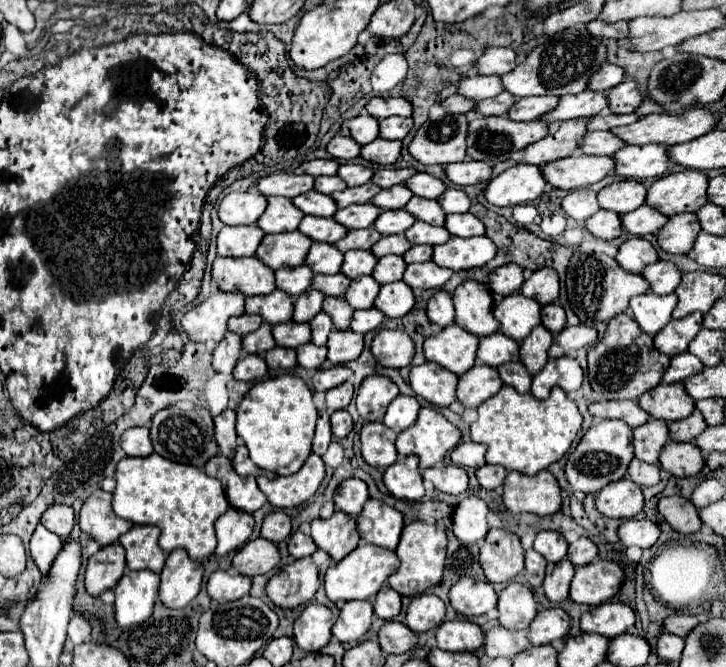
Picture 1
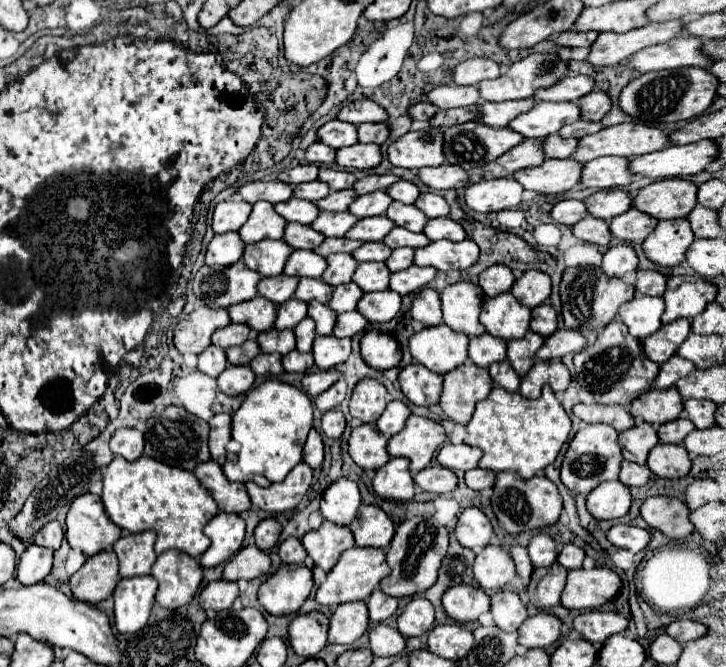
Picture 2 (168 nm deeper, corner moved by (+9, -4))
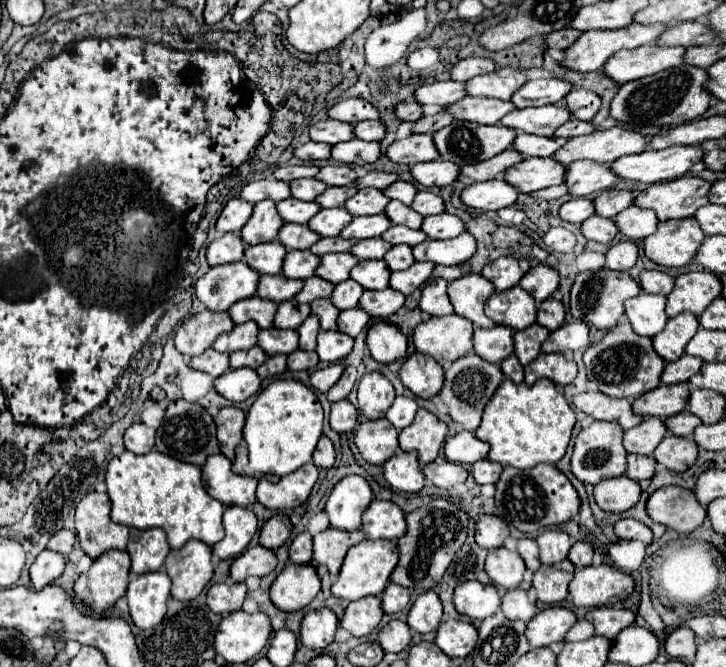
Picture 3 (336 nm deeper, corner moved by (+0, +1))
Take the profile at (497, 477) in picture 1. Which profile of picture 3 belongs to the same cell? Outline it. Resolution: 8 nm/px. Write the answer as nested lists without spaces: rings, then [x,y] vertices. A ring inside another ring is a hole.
[[[481,459],[481,461],[473,463],[471,475],[479,485],[485,485],[485,483],[497,483],[501,471],[503,471],[503,467],[499,463],[493,463],[489,459]]]

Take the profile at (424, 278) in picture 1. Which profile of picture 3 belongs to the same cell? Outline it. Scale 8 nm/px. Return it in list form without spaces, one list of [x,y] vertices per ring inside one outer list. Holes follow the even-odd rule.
[[[413,263],[405,271],[395,271],[395,273],[391,273],[389,287],[395,291],[401,291],[403,295],[409,295],[429,279],[433,267],[435,267],[433,263]]]

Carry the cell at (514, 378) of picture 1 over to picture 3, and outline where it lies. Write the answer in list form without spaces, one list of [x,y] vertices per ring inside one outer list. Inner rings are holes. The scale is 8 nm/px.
[[[509,355],[509,357],[501,363],[501,369],[503,369],[505,377],[511,379],[513,383],[523,383],[523,365],[517,361],[515,355]]]

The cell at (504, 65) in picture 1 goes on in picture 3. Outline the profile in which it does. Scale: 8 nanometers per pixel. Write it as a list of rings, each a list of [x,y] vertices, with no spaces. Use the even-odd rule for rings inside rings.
[[[469,57],[469,59],[461,59],[453,69],[451,69],[451,79],[465,83],[475,75],[483,75],[483,73],[491,73],[495,69],[495,63],[491,59],[479,59],[479,57]]]

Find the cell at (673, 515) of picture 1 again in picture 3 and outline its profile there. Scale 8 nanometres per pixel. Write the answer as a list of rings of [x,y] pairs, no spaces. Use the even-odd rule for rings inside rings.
[[[661,487],[647,499],[647,515],[677,533],[691,533],[705,521],[705,509],[691,489]]]

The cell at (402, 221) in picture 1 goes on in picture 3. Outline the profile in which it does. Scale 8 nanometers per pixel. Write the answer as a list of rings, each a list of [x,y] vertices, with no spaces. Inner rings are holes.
[[[371,215],[371,217],[355,217],[349,227],[345,227],[341,231],[343,239],[373,239],[373,237],[381,237],[383,231],[387,231],[391,227],[389,219],[385,219],[385,215]]]

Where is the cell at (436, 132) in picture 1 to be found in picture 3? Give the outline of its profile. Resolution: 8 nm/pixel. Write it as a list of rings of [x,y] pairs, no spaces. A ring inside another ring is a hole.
[[[409,135],[407,139],[393,141],[385,153],[393,163],[415,165],[421,161],[435,161],[439,155],[433,147],[433,137],[425,135]]]

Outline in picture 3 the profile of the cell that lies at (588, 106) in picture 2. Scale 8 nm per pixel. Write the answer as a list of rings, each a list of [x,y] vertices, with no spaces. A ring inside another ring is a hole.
[[[573,89],[565,97],[565,107],[569,107],[569,113],[581,121],[591,121],[599,105],[601,105],[599,95],[593,95],[591,91],[585,89]]]

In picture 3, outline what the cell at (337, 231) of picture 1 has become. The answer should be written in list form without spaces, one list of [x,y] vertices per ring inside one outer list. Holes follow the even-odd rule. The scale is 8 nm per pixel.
[[[285,223],[279,231],[279,241],[285,245],[285,249],[309,249],[313,243],[317,243],[319,235],[309,231],[307,225],[297,223]]]

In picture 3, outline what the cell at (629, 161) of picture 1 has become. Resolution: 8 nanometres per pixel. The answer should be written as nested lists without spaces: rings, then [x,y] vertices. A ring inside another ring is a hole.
[[[577,161],[571,163],[565,171],[565,185],[569,187],[569,195],[585,197],[591,193],[601,193],[609,189],[617,177],[609,171],[607,165]]]

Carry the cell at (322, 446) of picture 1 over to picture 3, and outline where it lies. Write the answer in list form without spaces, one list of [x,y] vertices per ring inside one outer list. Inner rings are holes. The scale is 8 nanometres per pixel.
[[[323,435],[319,439],[319,443],[315,447],[315,453],[313,453],[313,463],[317,467],[323,467],[323,469],[333,467],[333,463],[335,463],[335,447],[333,447],[333,443],[331,443],[329,437]]]

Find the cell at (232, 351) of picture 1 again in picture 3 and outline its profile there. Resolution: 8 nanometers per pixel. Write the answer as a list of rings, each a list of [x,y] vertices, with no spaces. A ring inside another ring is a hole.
[[[207,349],[203,355],[191,357],[189,367],[197,369],[197,371],[203,371],[203,373],[209,373],[211,377],[219,377],[219,375],[229,371],[229,355]]]

